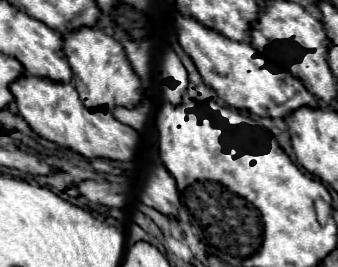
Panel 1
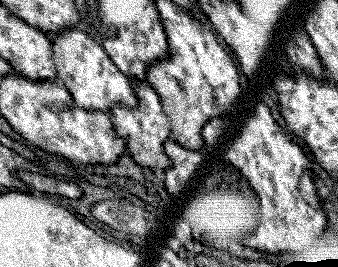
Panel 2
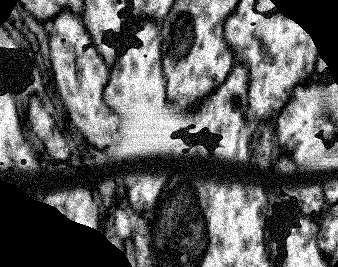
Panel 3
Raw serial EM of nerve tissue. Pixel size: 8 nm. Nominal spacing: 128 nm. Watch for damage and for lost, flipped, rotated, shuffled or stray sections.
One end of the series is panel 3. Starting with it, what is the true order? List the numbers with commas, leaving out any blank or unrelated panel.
3, 1, 2

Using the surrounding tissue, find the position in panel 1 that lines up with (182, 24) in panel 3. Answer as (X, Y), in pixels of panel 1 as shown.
(136, 27)

